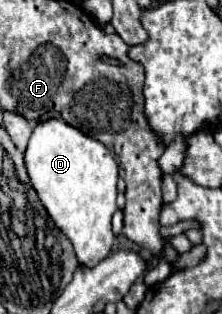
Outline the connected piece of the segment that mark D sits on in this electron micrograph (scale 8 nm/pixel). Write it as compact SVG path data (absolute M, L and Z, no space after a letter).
M48 119L34 127L24 159L40 203L72 243L78 261L86 267L94 267L100 259L106 259L116 239L110 221L116 213L118 163L110 151L62 119Z

